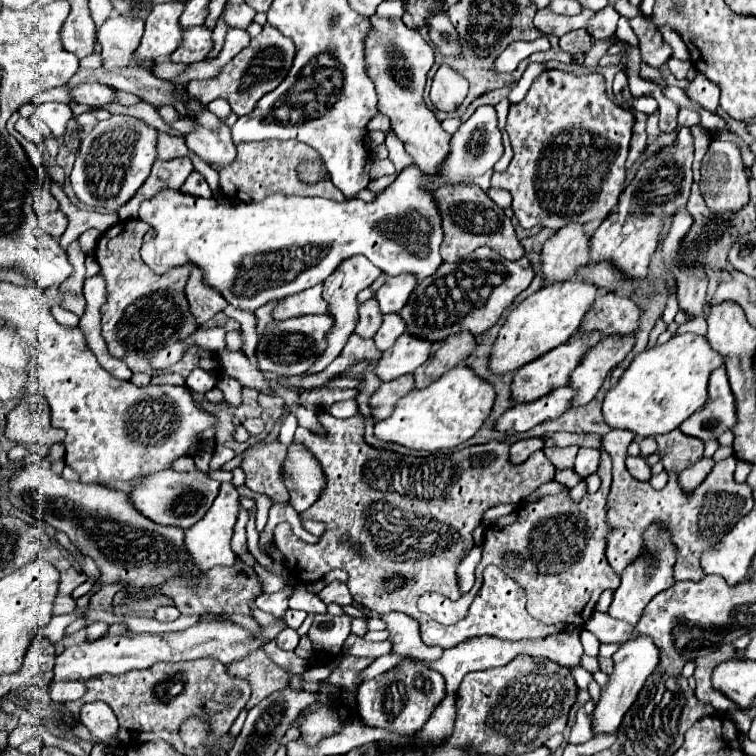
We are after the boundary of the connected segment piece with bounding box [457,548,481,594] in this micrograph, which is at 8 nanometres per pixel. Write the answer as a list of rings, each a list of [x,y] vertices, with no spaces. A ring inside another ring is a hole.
[[[473,548],[463,560],[461,566],[457,566],[457,580],[461,582],[461,594],[469,592],[475,582],[475,566],[481,560],[481,550]]]

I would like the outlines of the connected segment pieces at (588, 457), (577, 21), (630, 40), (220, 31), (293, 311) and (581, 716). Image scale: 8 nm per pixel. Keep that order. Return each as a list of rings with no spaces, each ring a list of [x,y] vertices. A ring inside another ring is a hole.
[[[580,447],[577,452],[577,460],[575,460],[575,472],[579,474],[579,478],[587,478],[591,474],[595,474],[599,470],[599,450],[593,452],[593,448]]]
[[[543,8],[543,10],[537,10],[537,14],[533,18],[533,26],[541,34],[555,34],[561,38],[563,34],[567,34],[571,30],[585,28],[585,24],[591,16],[593,16],[593,10],[589,10],[589,8],[583,8],[583,12],[579,16],[559,16],[551,8]]]
[[[620,17],[617,25],[616,35],[619,39],[627,42],[631,46],[637,47],[639,40],[631,28],[629,21],[629,18]]]
[[[219,18],[217,26],[215,26],[215,30],[213,30],[212,39],[214,42],[214,47],[206,59],[215,58],[219,54],[219,52],[223,47],[226,34],[227,34],[227,28],[225,28],[225,24],[223,24],[223,18]]]
[[[317,284],[309,290],[303,290],[301,294],[283,298],[273,310],[273,320],[287,320],[301,314],[329,314],[329,308],[321,296],[321,290],[323,290],[323,284]]]
[[[589,700],[587,704],[583,704],[577,712],[577,720],[571,728],[571,734],[569,734],[569,744],[583,744],[587,740],[593,738],[593,730],[591,730],[591,716],[593,716],[593,708],[595,708],[595,702]]]

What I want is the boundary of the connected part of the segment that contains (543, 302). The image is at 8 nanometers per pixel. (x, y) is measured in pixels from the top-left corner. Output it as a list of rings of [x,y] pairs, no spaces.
[[[587,282],[553,284],[531,294],[517,308],[513,308],[509,316],[505,318],[491,350],[489,370],[493,374],[515,372],[527,362],[533,362],[545,352],[565,344],[573,336],[573,332],[579,328],[579,322],[585,316],[585,312],[593,306],[595,294],[597,294],[597,286]]]

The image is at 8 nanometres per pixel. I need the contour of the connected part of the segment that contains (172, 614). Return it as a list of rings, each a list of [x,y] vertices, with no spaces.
[[[163,606],[163,608],[157,608],[157,610],[155,610],[155,618],[157,618],[159,622],[171,622],[171,620],[175,620],[177,616],[179,616],[179,610],[177,610],[177,608]]]

